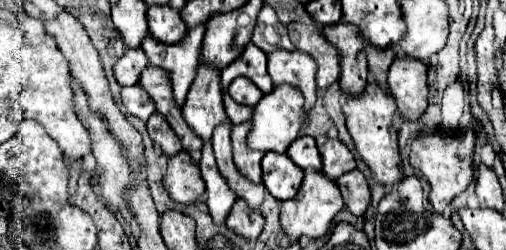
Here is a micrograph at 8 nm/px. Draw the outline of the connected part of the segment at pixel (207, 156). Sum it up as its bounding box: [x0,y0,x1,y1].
[199,142,237,222]

